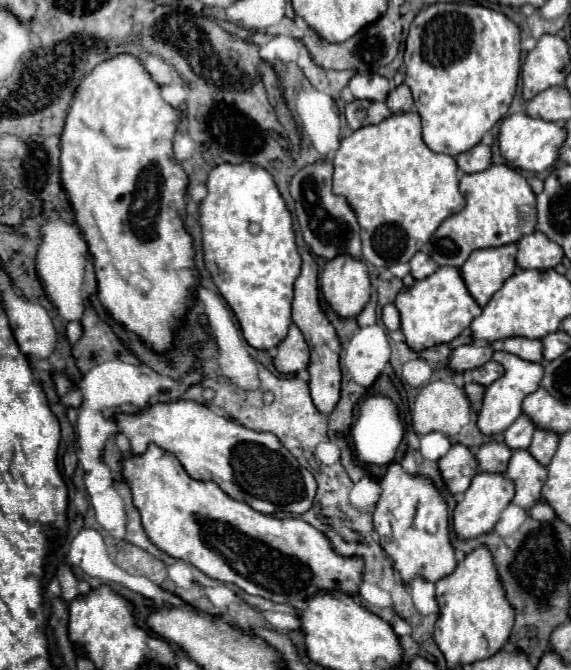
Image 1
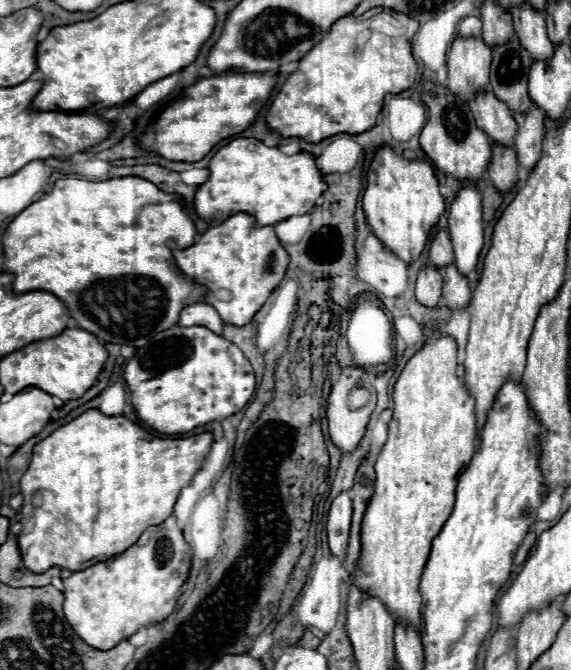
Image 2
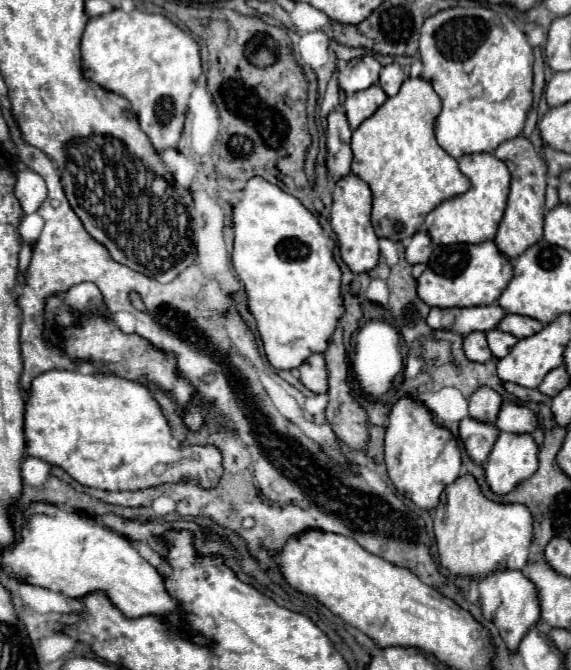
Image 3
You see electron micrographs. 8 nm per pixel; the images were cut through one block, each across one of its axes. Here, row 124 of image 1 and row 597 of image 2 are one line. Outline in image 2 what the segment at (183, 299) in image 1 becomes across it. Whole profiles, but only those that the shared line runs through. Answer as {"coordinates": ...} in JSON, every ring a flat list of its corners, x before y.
{"coordinates":[[170,516,164,524,148,528,140,536,140,540,122,554,64,578,64,616,68,624,74,628,74,632,88,646,96,650,112,650,116,644,130,638,140,628,148,624,158,624,174,612,180,588,188,578,188,570,190,570,190,546,186,544,182,530,176,526,176,518]]}

